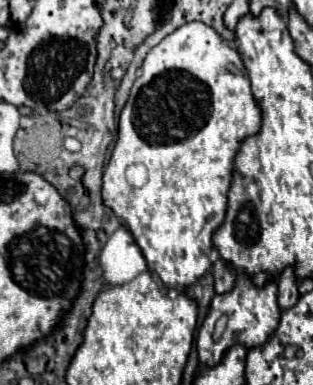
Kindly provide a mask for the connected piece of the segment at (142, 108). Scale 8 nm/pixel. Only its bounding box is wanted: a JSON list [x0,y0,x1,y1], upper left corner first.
[102,21,262,289]

